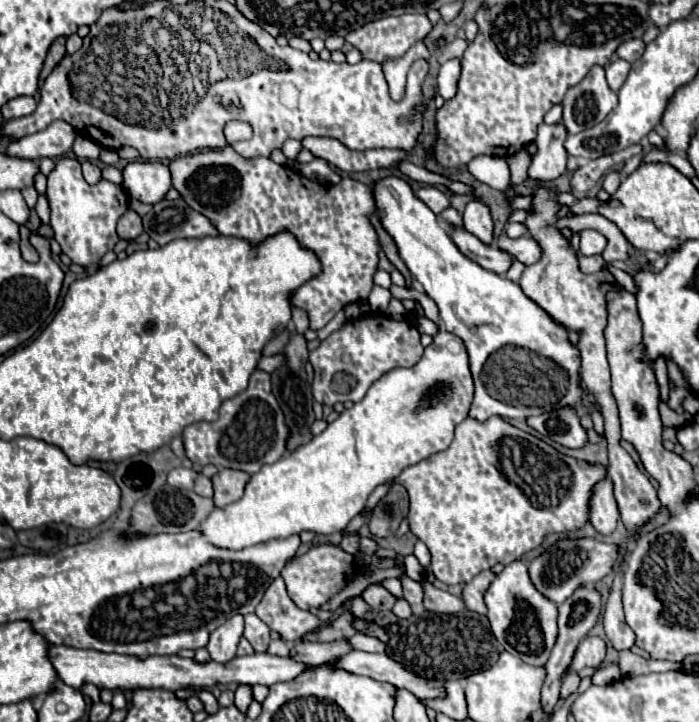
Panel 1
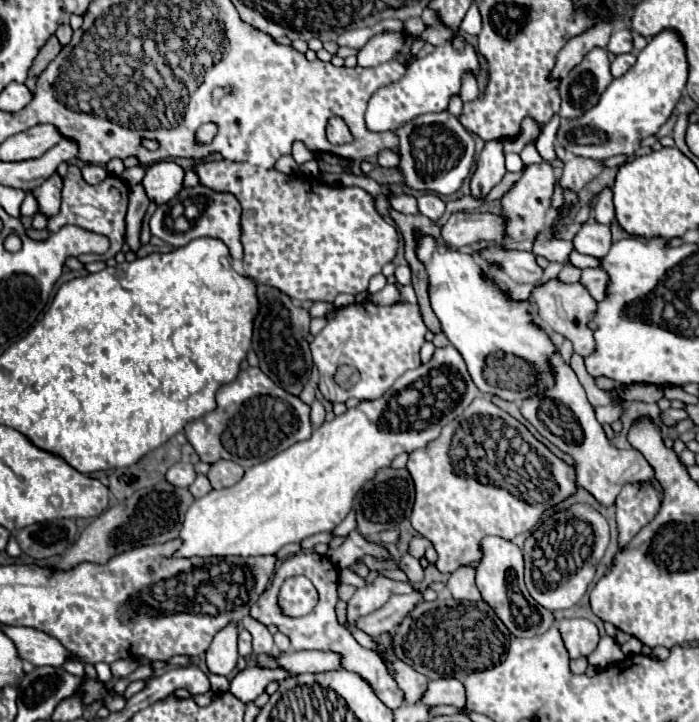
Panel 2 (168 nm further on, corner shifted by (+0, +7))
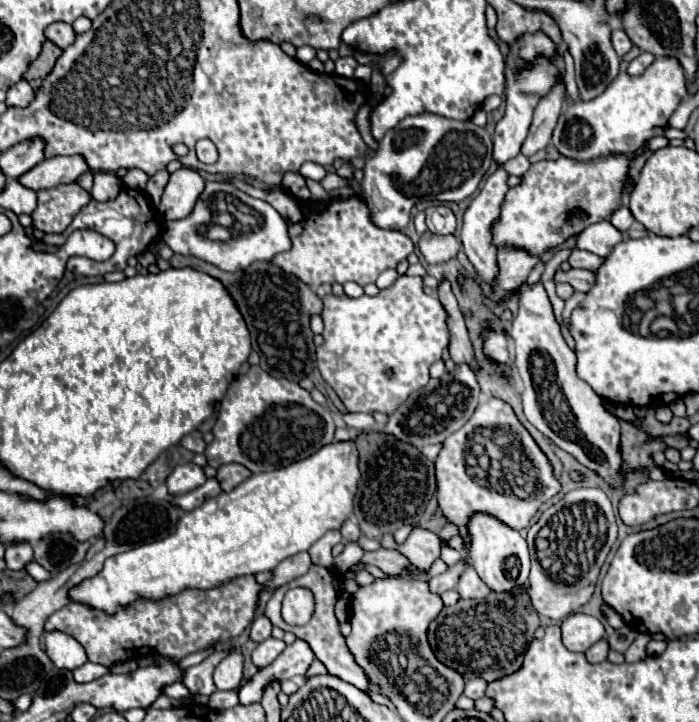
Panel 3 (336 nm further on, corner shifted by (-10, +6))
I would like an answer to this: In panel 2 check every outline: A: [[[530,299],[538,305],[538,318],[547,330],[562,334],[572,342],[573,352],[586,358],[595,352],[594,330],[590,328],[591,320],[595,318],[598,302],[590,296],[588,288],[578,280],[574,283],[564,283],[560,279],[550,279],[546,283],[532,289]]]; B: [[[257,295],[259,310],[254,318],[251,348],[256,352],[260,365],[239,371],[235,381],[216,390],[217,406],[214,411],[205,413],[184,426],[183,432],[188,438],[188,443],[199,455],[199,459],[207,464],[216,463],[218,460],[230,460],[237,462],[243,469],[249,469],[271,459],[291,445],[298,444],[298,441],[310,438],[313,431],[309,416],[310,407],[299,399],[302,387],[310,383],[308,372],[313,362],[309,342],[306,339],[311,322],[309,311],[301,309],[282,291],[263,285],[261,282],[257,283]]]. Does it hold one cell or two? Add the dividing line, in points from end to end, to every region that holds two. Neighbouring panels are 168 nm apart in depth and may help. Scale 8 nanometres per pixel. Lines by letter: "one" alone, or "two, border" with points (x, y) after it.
A: one
B: two, border (259, 366), (275, 384), (298, 398)

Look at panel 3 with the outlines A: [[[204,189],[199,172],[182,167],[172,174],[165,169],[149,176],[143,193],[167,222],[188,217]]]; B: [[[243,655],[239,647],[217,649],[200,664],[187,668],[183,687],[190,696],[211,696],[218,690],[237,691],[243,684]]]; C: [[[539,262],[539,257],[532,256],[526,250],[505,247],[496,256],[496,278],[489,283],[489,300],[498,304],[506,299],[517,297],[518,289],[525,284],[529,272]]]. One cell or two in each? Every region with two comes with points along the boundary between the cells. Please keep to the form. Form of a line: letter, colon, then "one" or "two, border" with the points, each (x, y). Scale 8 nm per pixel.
A: two, border (171, 174), (163, 188), (156, 208)
B: two, border (238, 651), (231, 652), (213, 670), (212, 680), (216, 689)
C: one

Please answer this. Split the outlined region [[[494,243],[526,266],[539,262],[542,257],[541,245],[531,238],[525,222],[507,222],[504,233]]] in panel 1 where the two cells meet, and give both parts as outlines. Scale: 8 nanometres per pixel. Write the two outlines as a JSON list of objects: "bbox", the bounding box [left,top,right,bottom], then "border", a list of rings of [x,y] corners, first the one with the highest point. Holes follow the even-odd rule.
[{"bbox":[504,222,530,239],"border":[[[507,222],[504,233],[507,239],[521,239],[530,235],[525,222]]]},{"bbox":[494,233,542,266],"border":[[[503,233],[495,239],[494,243],[498,248],[505,249],[505,252],[510,253],[514,259],[526,266],[539,262],[542,257],[541,245],[531,238],[531,235],[521,237],[521,239],[507,239]]]}]

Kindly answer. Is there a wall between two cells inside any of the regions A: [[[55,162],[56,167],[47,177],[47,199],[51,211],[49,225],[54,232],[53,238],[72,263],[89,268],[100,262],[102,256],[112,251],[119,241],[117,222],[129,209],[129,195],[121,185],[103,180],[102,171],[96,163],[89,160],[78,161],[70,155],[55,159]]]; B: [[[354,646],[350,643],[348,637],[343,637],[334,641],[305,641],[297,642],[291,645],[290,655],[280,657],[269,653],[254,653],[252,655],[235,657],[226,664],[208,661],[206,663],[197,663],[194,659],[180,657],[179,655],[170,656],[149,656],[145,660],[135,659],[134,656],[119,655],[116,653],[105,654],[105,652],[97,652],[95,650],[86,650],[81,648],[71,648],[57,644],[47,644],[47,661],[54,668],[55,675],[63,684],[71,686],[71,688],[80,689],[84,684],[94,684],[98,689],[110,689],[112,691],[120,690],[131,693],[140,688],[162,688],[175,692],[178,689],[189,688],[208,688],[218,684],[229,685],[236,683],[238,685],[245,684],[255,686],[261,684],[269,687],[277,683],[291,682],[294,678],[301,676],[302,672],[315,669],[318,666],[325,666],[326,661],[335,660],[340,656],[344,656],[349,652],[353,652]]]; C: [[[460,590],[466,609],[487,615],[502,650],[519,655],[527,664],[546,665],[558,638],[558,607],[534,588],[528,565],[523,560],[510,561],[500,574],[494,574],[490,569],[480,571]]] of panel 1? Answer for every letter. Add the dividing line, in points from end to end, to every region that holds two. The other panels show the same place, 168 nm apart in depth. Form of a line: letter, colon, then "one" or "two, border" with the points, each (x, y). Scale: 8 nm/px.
A: two, border (81, 161), (80, 169), (82, 176), (88, 183), (95, 184), (100, 179), (102, 180)
B: two, border (288, 655), (303, 660), (317, 666)
C: two, border (495, 574), (483, 592), (483, 601), (487, 614)

